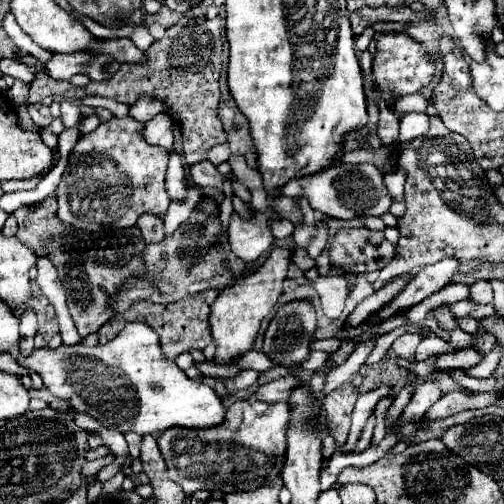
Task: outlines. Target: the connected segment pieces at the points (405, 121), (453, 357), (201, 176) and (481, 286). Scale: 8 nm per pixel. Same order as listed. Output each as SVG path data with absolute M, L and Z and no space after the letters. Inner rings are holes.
M406 113L400 119L400 141L410 141L428 131L428 115L426 113Z
M458 349L458 351L450 351L450 353L444 353L438 363L436 363L436 369L434 371L444 371L444 369L450 369L450 367L458 367L458 369L470 369L474 365L478 365L482 361L484 355L472 351L470 349Z
M208 161L196 163L190 167L190 179L198 187L218 187L222 181L222 175L218 172L216 166L210 165Z
M480 281L474 283L474 287L470 289L470 299L476 303L492 303L494 295L492 295L492 287L488 281Z

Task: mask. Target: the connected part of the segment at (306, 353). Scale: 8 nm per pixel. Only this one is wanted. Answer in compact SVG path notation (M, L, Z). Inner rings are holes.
M310 299L288 301L270 319L268 329L264 333L262 353L266 353L274 363L278 363L280 367L286 367L292 375L298 377L298 373L302 369L302 361L306 361L312 353L310 343L312 343L314 331L316 331L316 311L314 311L312 301Z

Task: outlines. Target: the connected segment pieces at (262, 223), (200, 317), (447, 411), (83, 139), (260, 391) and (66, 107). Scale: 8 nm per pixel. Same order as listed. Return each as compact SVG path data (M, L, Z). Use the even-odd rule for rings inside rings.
M272 211L256 213L252 221L240 219L236 213L230 219L228 239L230 247L242 261L256 261L262 253L266 253L272 245L272 233L268 227L268 219L276 219Z
M208 289L208 291L202 291L198 295L192 295L192 297L186 297L182 301L168 303L168 305L146 303L144 305L146 311L144 313L138 311L138 315L134 319L148 323L154 331L160 333L160 341L164 345L164 357L174 361L180 353L186 353L190 349L204 349L212 341L212 335L208 331L208 311L210 311L216 297L218 297L218 291Z
M452 391L452 393L446 393L444 397L440 397L428 409L428 413L424 417L428 423L432 423L432 421L444 419L444 417L456 415L464 409L482 409L482 407L492 405L494 395L496 395L496 391L494 393L474 393L474 395L466 395L462 391Z
M112 117L96 131L80 135L68 157L68 167L54 191L58 215L64 225L94 233L104 229L132 227L136 225L138 217L148 211L158 215L166 213L170 203L168 191L164 189L168 153L158 145L146 143L142 131L144 123L132 117ZM116 175L120 175L120 193L100 195L106 187L118 181ZM92 197L98 197L94 205L96 209L92 209Z
M286 375L274 381L268 381L264 385L260 385L254 393L254 399L258 401L266 401L266 403L276 403L276 401L286 401L288 399L288 391L296 387L296 377Z
M69 101L61 103L60 111L60 119L62 119L62 123L64 123L64 129L74 127L74 125L76 125L76 121L82 117L80 108Z

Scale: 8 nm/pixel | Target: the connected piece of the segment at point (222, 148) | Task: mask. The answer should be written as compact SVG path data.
M220 143L220 145L216 145L216 147L212 147L212 149L208 151L208 161L214 163L214 165L228 161L228 157L230 157L230 147L228 147L228 143Z

